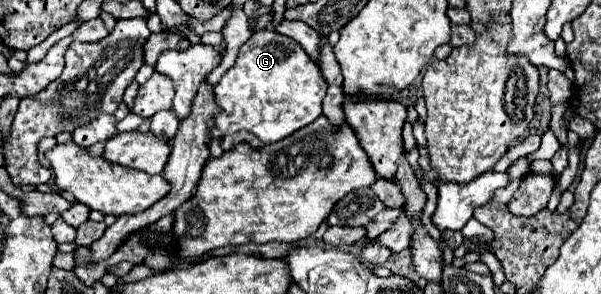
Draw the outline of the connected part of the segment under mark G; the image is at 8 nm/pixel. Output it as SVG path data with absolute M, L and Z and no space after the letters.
M261 29L241 47L235 65L223 75L213 91L219 107L219 115L213 117L213 121L219 133L233 135L249 131L267 145L289 137L321 115L327 83L319 65L309 59L297 41L277 31Z

